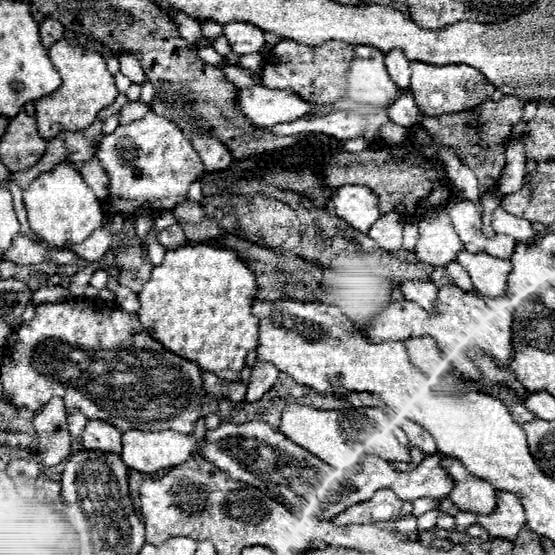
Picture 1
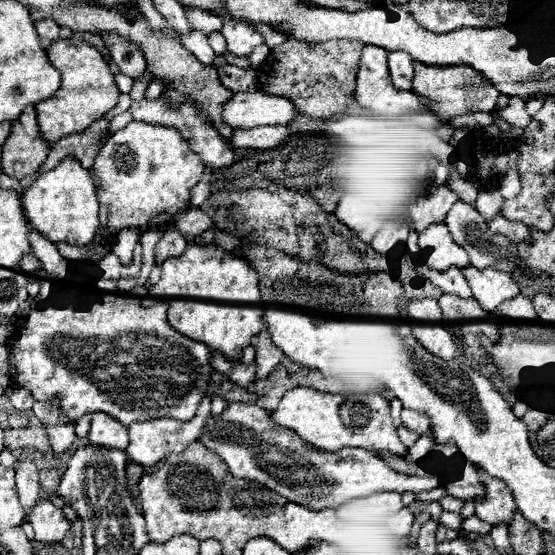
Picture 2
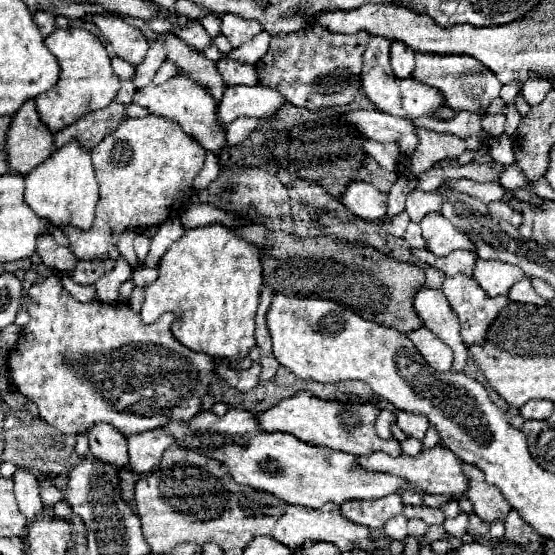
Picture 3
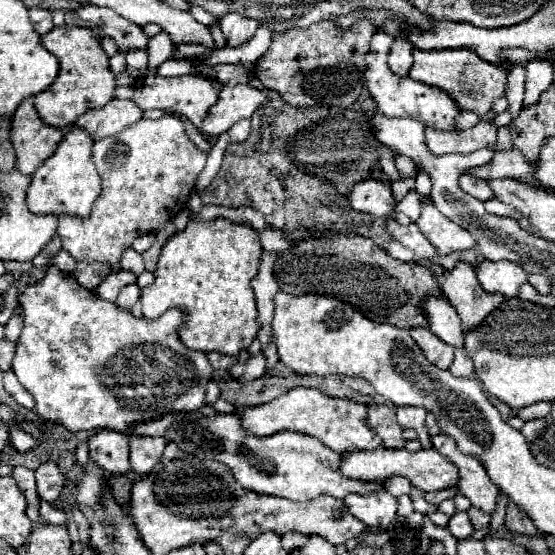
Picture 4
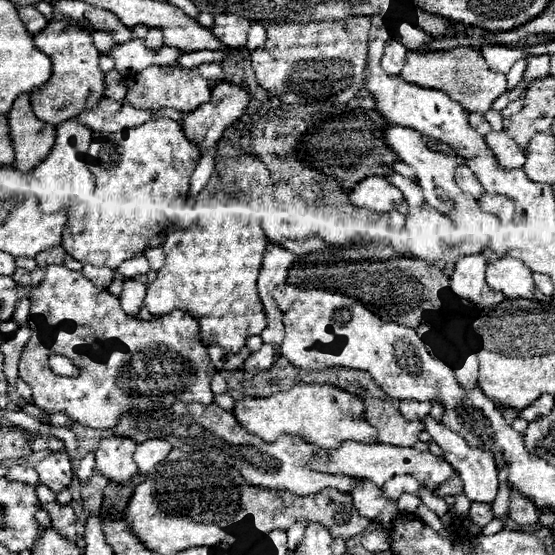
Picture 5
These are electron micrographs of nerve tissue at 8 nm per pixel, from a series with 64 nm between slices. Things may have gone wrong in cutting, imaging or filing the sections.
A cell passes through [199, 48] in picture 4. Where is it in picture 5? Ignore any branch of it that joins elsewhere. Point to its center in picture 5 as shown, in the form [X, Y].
[133, 58]

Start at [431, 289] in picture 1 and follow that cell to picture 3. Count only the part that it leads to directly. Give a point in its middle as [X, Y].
[431, 305]

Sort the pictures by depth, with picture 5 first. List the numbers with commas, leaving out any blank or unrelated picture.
5, 4, 3, 2, 1

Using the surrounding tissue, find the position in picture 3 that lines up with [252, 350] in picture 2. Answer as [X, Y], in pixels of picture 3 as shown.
[250, 363]

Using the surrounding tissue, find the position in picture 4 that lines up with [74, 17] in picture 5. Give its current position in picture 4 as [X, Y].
[79, 17]

